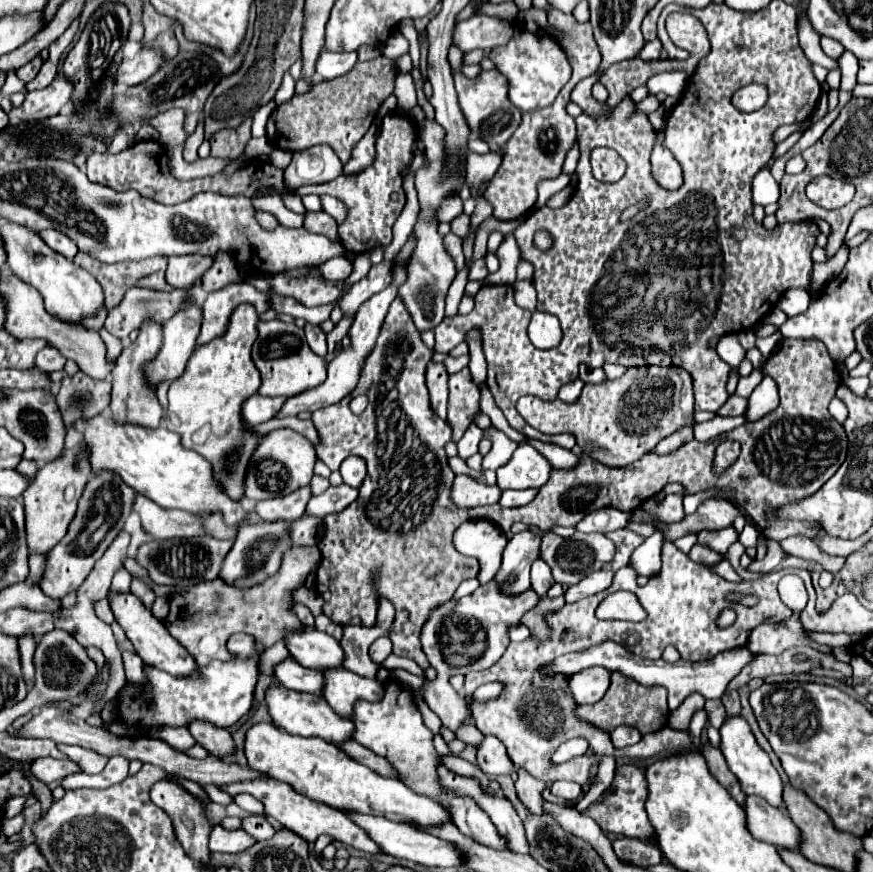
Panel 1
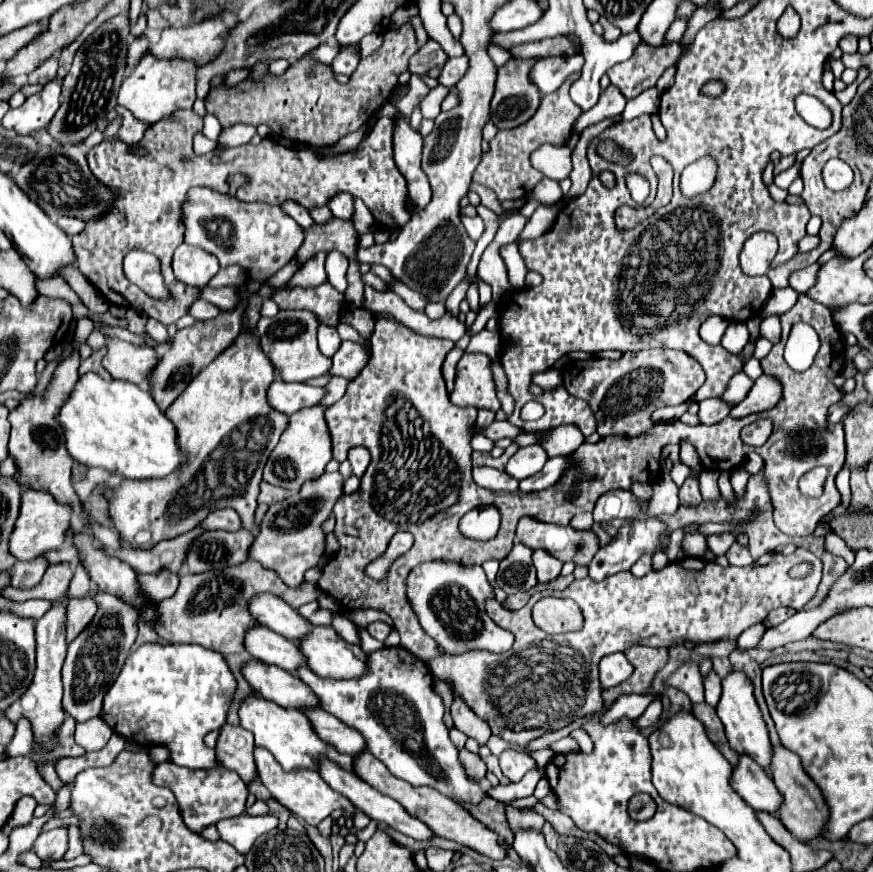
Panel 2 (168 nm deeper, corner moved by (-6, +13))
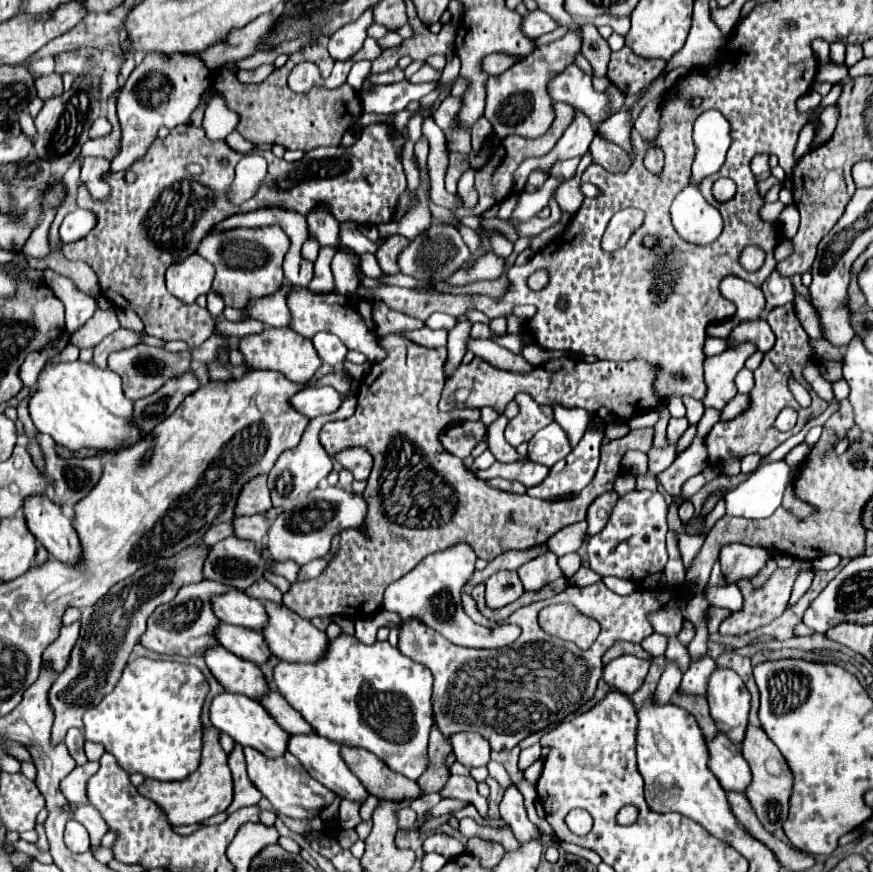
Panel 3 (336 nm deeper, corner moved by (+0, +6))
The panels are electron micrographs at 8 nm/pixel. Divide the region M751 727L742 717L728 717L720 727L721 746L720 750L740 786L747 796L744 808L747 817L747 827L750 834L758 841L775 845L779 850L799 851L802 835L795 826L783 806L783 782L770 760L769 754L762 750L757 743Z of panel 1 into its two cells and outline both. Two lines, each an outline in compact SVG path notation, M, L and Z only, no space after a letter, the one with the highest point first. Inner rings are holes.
M742 716L726 718L726 721L719 729L722 755L726 759L729 771L738 778L742 792L746 796L757 795L765 799L769 805L777 807L777 809L784 808L784 785L782 780L780 780L780 775L778 775L779 772L776 771L774 764L772 765L769 754L763 751L762 747L757 743L750 729L751 727Z
M757 795L746 798L747 827L758 841L775 845L779 850L799 851L802 835L784 808L777 809Z

